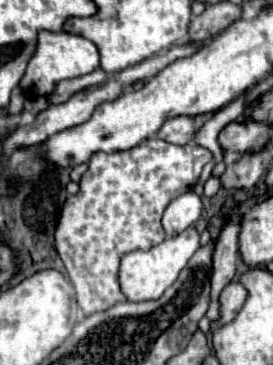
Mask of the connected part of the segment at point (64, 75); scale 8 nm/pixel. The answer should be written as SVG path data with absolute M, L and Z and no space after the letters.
M40 31L38 33L38 49L34 53L34 59L30 59L28 69L20 81L20 89L26 95L48 95L50 91L54 91L54 87L62 81L62 79L72 79L72 77L80 77L86 73L92 73L94 69L100 67L100 55L96 45L80 35L72 35L66 31Z

